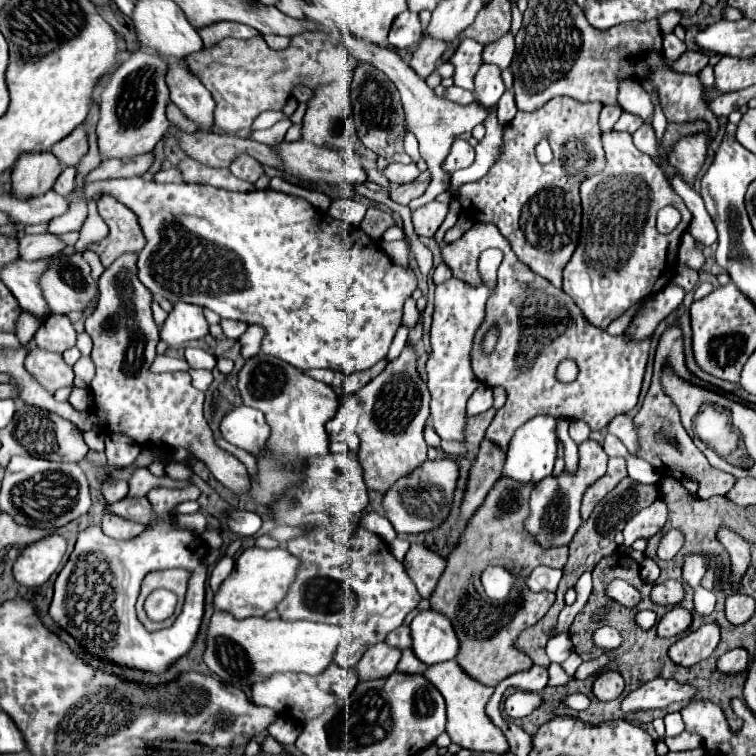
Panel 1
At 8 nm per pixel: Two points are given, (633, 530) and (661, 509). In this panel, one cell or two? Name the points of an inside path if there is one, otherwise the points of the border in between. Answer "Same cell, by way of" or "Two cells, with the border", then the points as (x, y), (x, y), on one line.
Same cell, by way of (637, 523), (649, 520)

